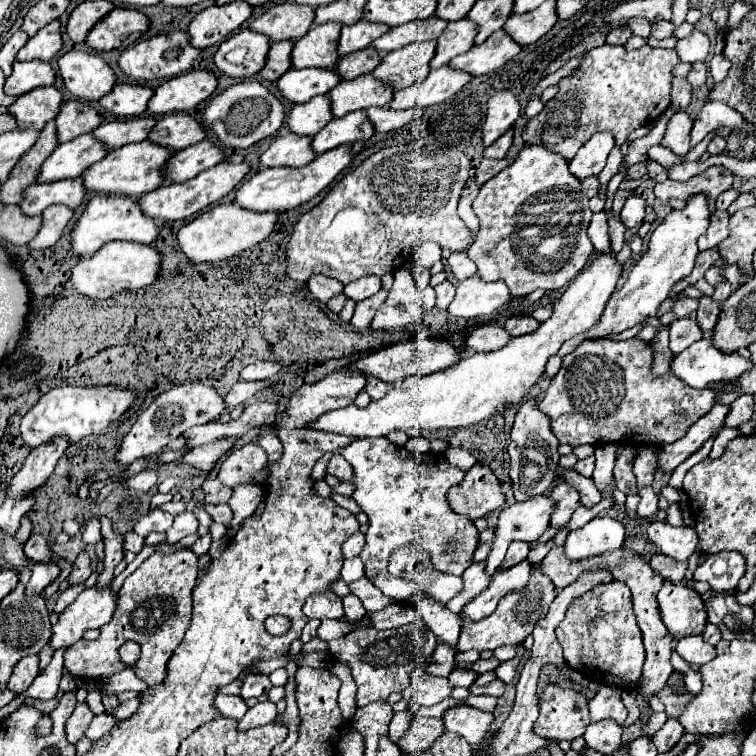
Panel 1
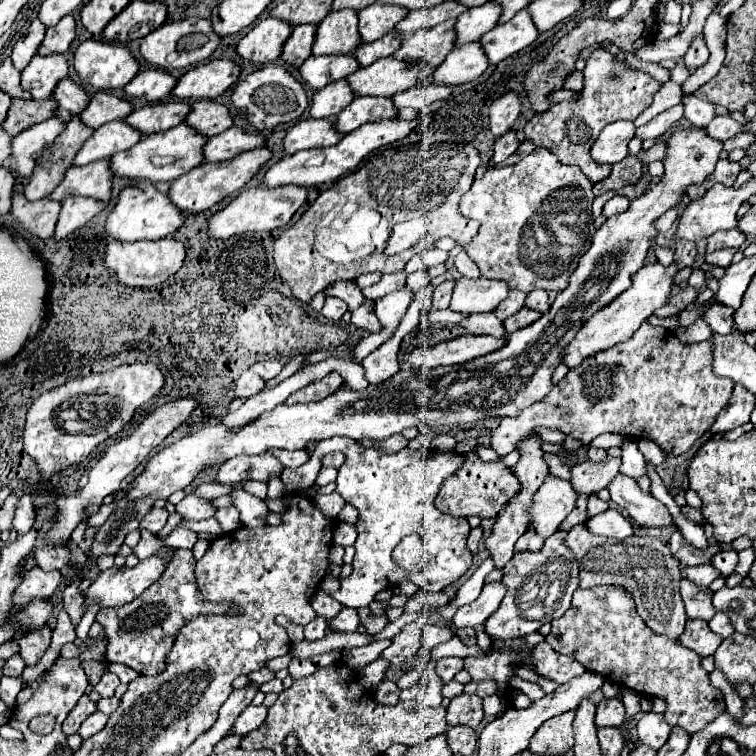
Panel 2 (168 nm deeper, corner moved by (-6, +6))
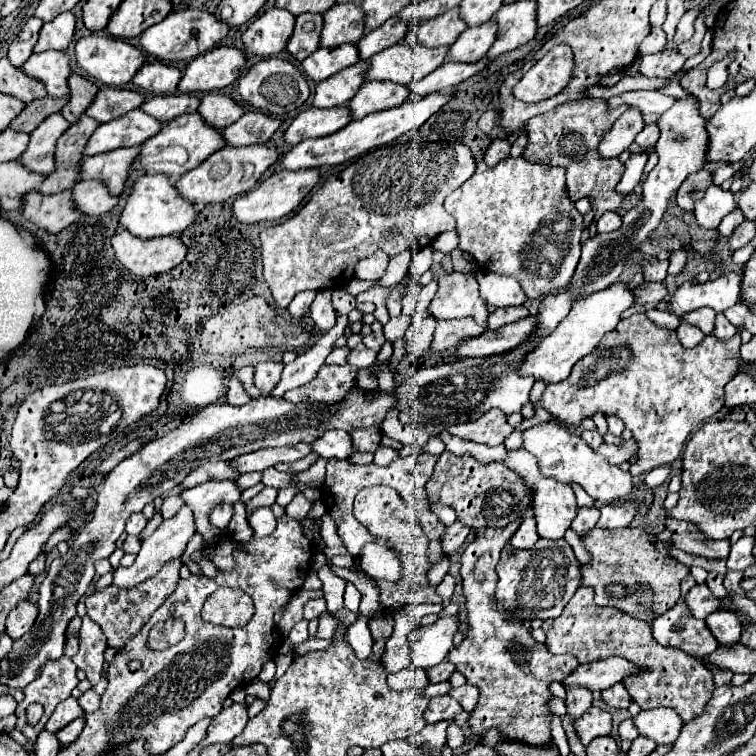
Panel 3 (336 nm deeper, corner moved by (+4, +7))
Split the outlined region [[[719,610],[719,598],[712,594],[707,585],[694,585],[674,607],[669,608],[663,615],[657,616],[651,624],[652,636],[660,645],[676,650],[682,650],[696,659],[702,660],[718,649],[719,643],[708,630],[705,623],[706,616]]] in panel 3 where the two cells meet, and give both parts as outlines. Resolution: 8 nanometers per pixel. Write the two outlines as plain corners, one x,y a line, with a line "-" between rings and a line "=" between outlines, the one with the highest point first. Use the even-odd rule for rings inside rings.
705,584
694,585
682,600
696,619
705,620
706,616
719,610
719,598
714,596
=
682,599
653,620
651,631
660,645
682,650
699,660
711,655
719,646
705,620
691,615

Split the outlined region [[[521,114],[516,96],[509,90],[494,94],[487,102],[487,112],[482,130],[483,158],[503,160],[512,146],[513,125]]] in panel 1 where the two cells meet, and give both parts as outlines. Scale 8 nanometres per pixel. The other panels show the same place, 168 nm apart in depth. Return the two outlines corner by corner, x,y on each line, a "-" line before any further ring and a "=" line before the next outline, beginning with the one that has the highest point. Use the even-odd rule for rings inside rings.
503,90
490,97
482,130
484,147
494,144
502,134
513,128
520,114
520,104
511,91
=
510,128
510,130
502,134
494,144
485,147
483,158
503,160
503,158
507,156
508,149
512,146
513,136
514,130

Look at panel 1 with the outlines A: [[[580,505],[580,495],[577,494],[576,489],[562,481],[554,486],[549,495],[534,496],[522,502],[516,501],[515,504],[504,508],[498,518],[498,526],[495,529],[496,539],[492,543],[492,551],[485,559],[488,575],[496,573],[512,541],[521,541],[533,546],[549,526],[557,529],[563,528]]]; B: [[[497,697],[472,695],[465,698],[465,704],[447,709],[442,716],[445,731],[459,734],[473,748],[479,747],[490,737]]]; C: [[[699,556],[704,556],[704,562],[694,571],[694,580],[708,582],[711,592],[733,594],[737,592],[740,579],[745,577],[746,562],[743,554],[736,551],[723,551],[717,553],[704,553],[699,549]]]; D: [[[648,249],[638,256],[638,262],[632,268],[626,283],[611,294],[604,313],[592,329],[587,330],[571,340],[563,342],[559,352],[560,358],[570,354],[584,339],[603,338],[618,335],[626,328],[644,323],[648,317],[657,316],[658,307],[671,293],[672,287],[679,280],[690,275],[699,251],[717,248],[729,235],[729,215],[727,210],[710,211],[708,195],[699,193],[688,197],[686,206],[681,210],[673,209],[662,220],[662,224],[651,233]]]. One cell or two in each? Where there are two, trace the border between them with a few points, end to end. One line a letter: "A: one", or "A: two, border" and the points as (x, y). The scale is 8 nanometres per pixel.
A: two, border (549, 495), (553, 505), (549, 525)
B: two, border (465, 704), (478, 708), (491, 712)
C: one
D: two, border (711, 212), (707, 229), (696, 243), (699, 250)

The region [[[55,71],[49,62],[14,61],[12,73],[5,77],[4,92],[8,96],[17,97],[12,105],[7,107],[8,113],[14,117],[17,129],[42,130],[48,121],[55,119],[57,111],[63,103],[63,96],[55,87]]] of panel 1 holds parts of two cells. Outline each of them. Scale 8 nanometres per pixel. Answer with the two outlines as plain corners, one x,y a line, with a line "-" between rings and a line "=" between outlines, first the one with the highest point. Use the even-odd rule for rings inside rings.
14,61
12,73
5,77
4,92
8,96
19,97
40,86
54,85
55,71
49,62
=
54,85
40,86
17,97
7,109
14,117
17,129
39,131
48,121
55,119
61,103
62,93

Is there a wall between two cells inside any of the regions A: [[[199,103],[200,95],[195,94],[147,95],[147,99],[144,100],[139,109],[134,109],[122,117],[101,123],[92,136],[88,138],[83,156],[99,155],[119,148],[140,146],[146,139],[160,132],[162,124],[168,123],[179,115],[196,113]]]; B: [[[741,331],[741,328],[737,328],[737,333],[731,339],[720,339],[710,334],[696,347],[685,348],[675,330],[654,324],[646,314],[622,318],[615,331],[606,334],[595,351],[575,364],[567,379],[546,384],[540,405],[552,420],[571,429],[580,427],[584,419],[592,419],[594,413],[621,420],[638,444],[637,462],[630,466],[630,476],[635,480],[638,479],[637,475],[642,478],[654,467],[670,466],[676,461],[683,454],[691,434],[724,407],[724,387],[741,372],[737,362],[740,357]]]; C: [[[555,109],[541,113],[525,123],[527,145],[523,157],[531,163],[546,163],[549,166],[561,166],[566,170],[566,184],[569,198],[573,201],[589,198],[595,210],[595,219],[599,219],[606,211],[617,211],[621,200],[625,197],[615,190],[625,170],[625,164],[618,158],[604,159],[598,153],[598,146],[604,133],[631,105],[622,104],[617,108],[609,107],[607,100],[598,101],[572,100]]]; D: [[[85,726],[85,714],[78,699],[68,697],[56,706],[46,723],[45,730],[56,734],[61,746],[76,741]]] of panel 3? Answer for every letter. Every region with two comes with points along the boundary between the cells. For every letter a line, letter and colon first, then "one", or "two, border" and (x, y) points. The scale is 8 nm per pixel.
A: two, border (139, 110), (146, 112), (161, 124)
B: one
C: one
D: two, border (84, 716), (74, 718), (55, 733)

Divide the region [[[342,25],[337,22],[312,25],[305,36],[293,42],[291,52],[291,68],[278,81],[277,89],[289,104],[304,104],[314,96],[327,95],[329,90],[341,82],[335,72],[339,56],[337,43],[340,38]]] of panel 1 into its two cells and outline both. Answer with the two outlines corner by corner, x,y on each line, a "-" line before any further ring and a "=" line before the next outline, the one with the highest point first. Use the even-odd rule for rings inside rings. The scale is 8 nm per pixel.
337,22
312,25
305,36
293,42
291,67
335,69
341,28
=
288,69
278,81
277,89
289,104
304,104
314,96
327,95
341,79
335,69

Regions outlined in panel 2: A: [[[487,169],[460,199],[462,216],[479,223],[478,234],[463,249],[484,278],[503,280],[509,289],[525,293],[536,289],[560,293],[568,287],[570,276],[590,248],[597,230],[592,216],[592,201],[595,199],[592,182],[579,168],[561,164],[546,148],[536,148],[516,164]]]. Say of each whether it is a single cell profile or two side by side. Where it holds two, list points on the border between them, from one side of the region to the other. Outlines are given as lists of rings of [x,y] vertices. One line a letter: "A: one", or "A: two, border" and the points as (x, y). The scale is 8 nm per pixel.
A: one

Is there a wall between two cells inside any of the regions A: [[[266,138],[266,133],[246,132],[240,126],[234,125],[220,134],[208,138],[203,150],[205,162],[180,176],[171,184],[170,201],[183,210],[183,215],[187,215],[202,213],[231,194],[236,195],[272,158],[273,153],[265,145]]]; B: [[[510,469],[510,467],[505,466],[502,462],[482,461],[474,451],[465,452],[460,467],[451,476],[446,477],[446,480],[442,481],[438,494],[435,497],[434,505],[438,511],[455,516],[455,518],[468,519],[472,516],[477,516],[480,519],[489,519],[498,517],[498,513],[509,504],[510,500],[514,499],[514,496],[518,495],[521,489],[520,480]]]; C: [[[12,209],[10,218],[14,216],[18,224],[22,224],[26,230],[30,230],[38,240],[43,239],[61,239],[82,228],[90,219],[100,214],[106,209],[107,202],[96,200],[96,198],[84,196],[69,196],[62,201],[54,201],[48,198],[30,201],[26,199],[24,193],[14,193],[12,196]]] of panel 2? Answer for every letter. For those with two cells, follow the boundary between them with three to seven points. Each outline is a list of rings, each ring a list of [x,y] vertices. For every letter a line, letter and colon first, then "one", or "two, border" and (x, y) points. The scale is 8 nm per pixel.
A: two, border (264, 145), (247, 149), (230, 159), (205, 162)
B: one
C: two, border (61, 201), (57, 220), (53, 238)

